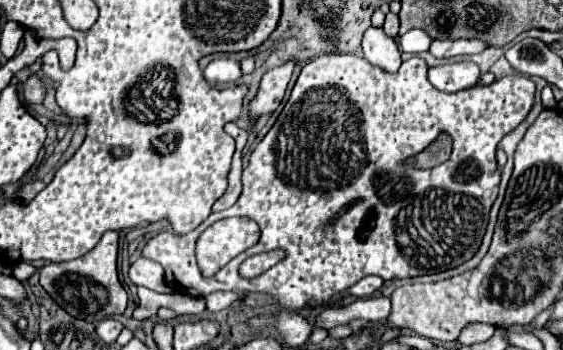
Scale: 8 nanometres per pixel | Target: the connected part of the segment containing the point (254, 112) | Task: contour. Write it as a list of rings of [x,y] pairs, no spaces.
[[[290,60],[290,62],[282,64],[280,68],[268,70],[262,76],[260,88],[258,88],[256,96],[250,100],[250,106],[248,106],[250,122],[256,122],[262,114],[272,114],[280,106],[284,92],[286,92],[286,86],[290,82],[292,70],[294,70],[294,64]]]

